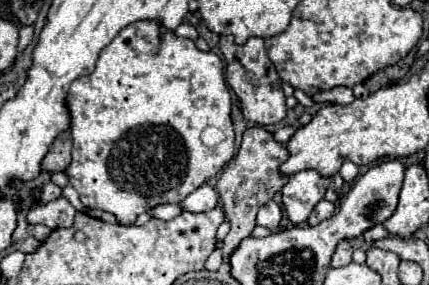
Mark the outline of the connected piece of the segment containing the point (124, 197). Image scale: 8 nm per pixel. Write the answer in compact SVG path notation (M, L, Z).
M151 20L123 28L111 44L101 50L93 74L71 84L67 106L73 138L73 160L67 168L69 182L87 208L105 210L121 224L133 224L139 214L159 204L183 202L235 154L231 94L223 78L219 56L197 50L195 42L177 38Z

